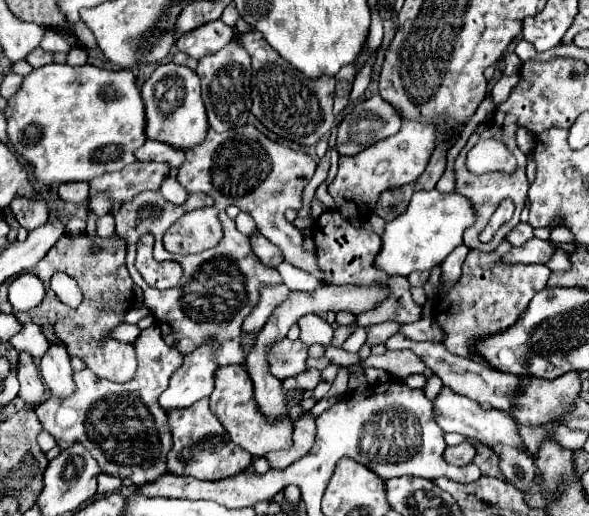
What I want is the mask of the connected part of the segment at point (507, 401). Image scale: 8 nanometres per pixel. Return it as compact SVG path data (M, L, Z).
M396 333L389 338L389 341L386 341L385 347L389 351L395 351L395 349L413 351L425 363L425 367L429 367L437 377L441 377L445 387L451 387L453 391L457 391L457 393L461 393L461 395L465 395L477 403L489 403L495 409L503 409L503 411L511 409L513 393L517 393L517 385L521 385L521 379L517 375L495 371L495 369L485 367L477 361L469 361L467 357L457 357L457 355L449 353L445 349L445 345L439 345L439 343L431 343L431 341L417 343L417 341L409 341L403 333Z

